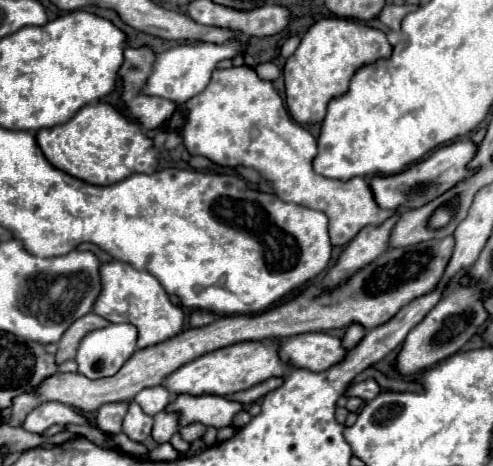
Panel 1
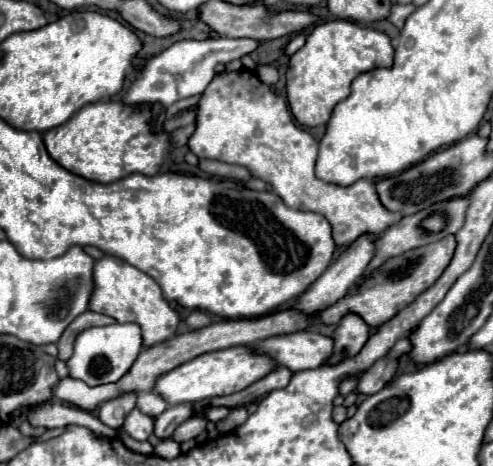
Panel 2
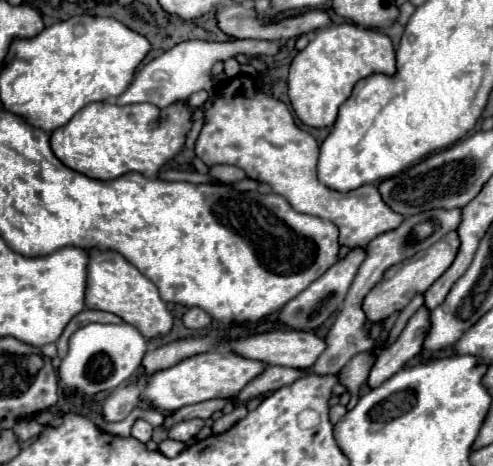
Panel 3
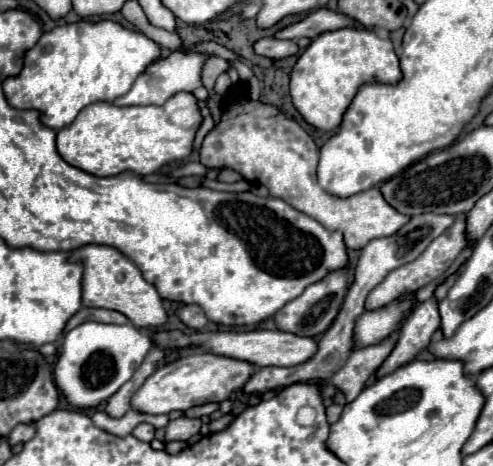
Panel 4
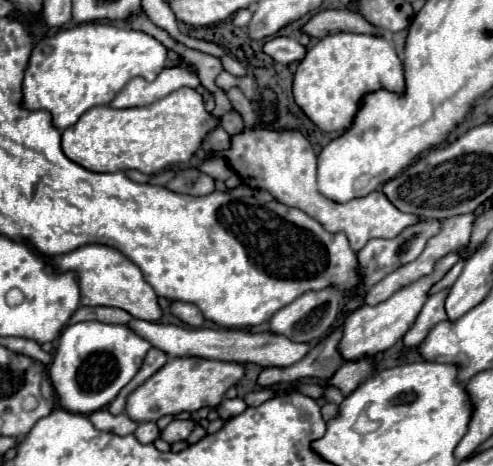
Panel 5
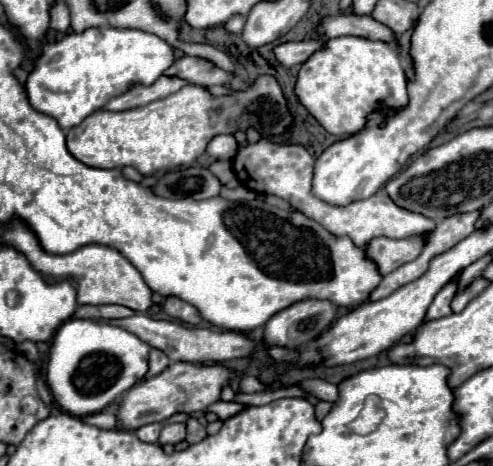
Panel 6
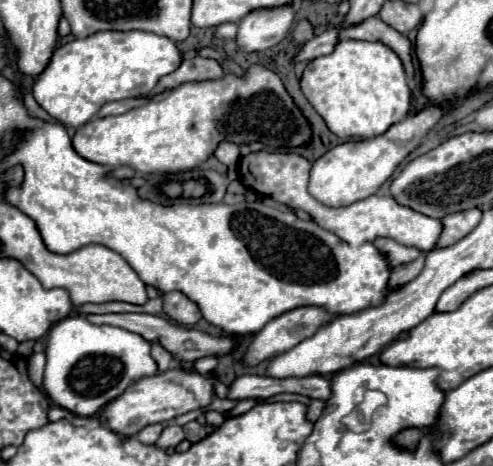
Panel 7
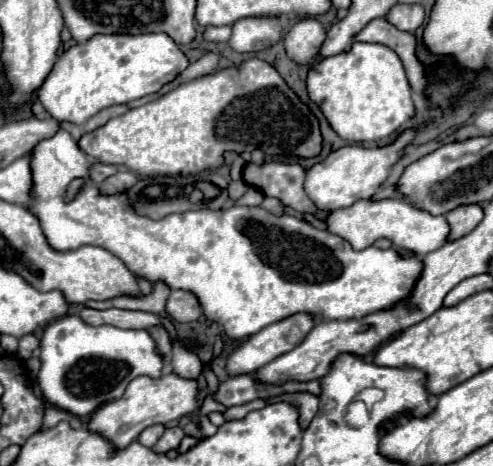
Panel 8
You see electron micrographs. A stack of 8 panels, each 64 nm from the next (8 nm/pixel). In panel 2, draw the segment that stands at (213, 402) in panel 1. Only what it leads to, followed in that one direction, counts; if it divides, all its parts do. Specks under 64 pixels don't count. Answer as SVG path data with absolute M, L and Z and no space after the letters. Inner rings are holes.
M208 404L208 408L204 408L204 418L218 424L220 420L224 420L228 414L230 414L232 408L224 408L224 406L212 406Z

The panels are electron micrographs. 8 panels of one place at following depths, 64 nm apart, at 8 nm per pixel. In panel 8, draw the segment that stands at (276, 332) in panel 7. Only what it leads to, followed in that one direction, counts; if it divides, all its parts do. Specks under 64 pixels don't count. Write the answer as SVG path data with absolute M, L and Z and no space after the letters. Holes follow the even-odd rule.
M296 314L296 316L288 316L276 324L270 324L266 328L262 328L258 334L250 336L240 348L236 348L230 356L228 356L228 364L226 364L226 370L228 374L236 376L236 374L250 374L262 366L266 366L270 360L290 352L292 348L296 348L304 336L308 336L308 332L316 326L316 318L312 314Z

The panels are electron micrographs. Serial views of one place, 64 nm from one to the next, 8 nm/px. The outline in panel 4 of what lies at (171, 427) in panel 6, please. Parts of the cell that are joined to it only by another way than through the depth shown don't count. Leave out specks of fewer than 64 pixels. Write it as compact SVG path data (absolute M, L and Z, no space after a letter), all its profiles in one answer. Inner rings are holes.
M198 418L170 420L170 424L166 426L166 440L188 440L200 432L200 424L202 422Z

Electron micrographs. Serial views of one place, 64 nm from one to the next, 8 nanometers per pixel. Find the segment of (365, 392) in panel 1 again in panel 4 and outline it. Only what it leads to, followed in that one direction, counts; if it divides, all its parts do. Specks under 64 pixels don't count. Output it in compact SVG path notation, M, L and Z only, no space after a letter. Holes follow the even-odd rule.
M430 298L410 314L400 332L398 344L376 370L376 378L384 376L384 372L392 372L392 368L400 368L400 364L408 364L410 360L414 360L414 356L430 344L432 334L438 330L438 326L440 326L438 302Z

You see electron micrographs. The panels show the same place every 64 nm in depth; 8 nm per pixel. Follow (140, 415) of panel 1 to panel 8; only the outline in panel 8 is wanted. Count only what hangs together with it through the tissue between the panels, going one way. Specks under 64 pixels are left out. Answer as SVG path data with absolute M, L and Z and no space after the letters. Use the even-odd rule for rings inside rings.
M156 424L156 426L150 426L150 428L146 428L140 436L138 436L138 442L140 444L144 444L144 446L148 446L148 448L152 448L154 444L156 444L156 440L164 434L164 426L162 424Z

